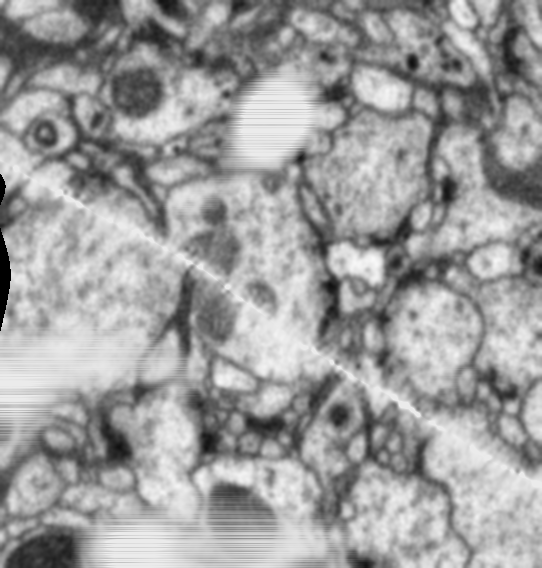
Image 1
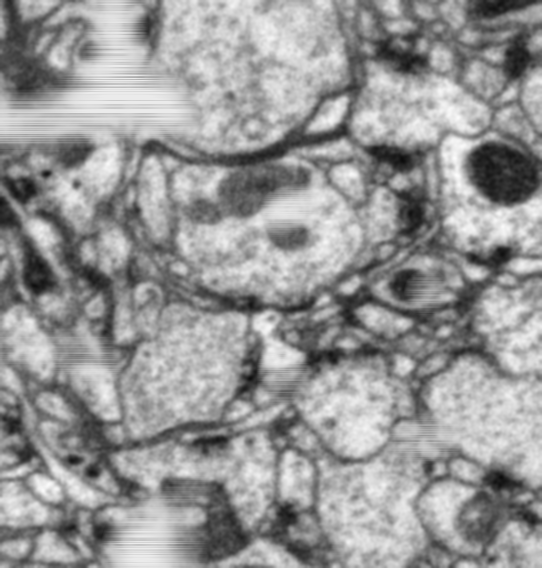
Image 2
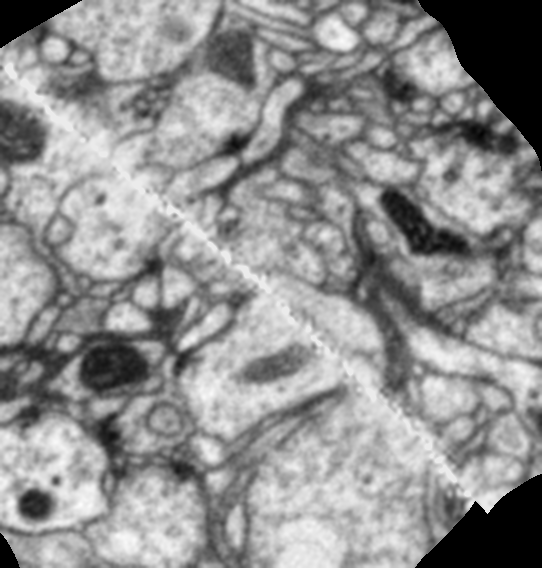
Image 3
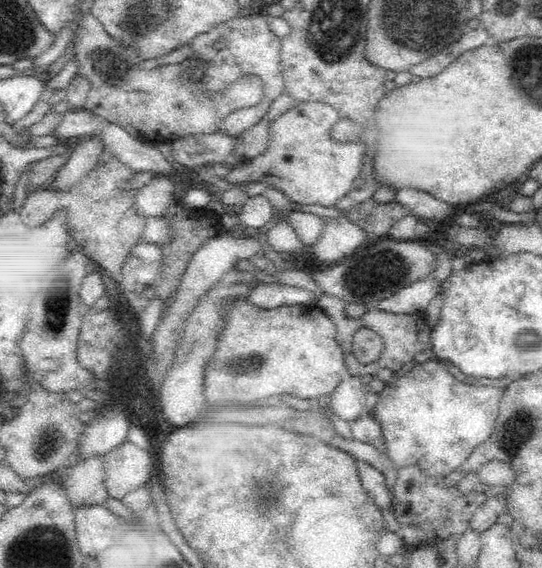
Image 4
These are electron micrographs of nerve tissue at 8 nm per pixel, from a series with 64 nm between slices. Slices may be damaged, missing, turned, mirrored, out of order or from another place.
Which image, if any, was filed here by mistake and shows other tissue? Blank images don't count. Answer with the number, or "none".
none

